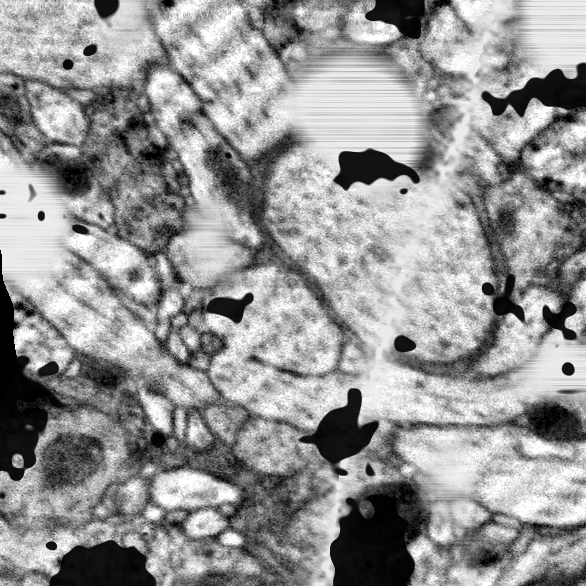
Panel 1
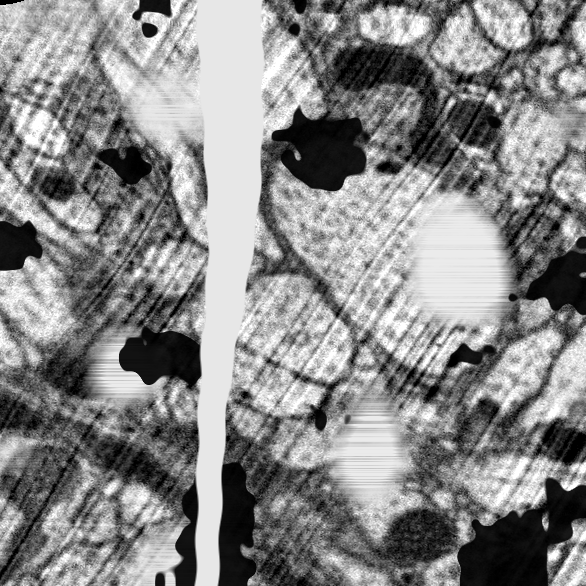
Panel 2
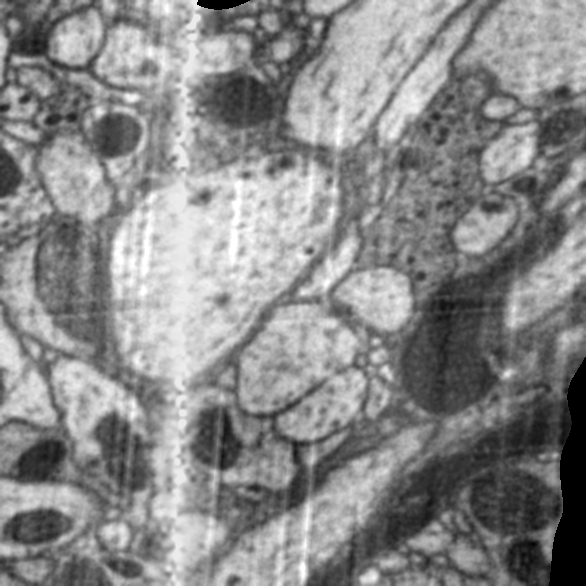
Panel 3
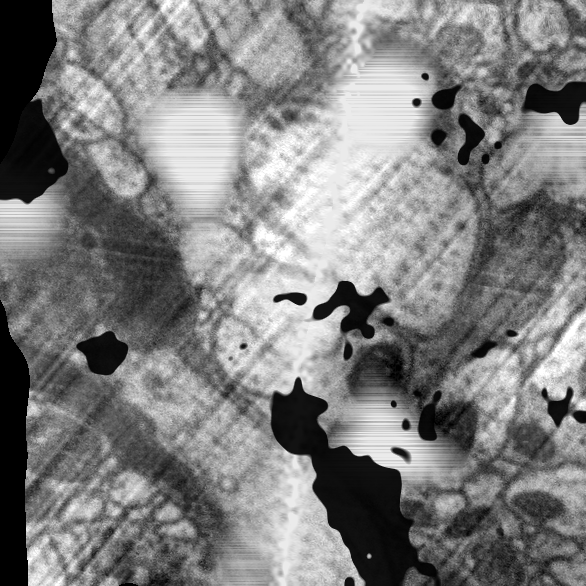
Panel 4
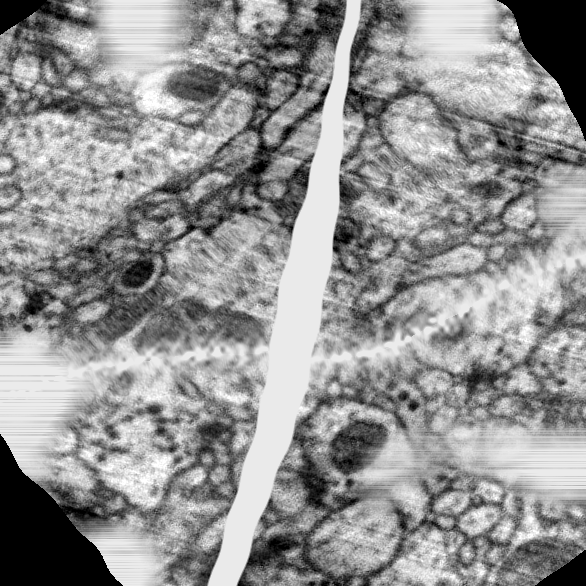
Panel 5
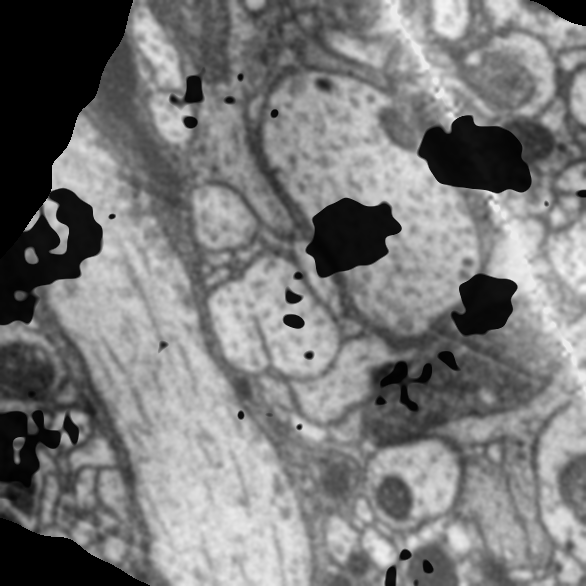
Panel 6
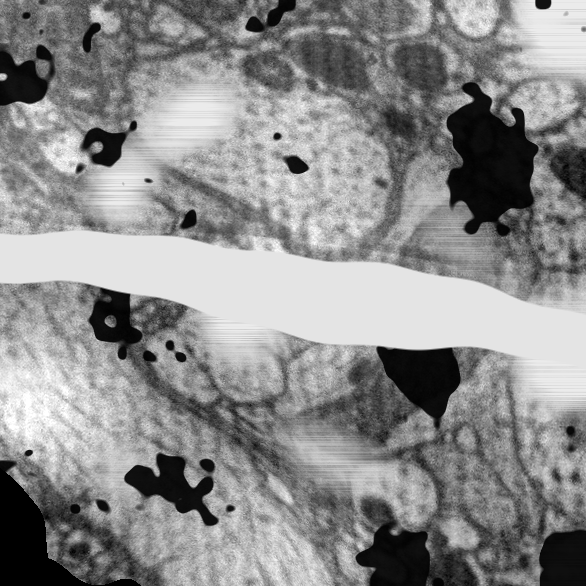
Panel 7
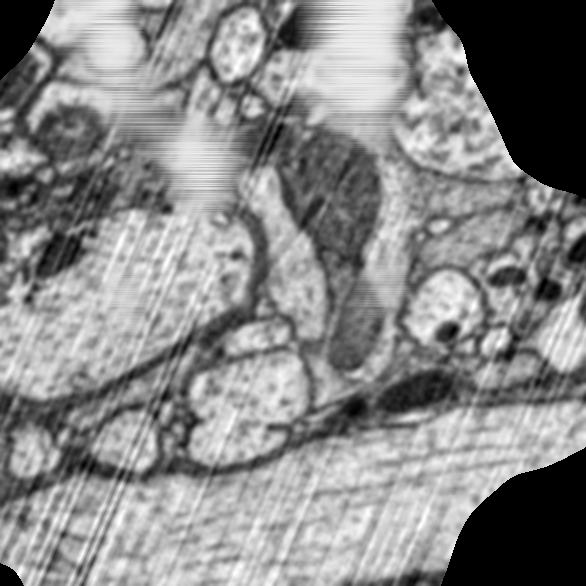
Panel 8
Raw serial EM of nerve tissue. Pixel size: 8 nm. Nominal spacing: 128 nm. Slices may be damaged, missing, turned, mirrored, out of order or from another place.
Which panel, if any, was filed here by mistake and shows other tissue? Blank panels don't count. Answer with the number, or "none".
5

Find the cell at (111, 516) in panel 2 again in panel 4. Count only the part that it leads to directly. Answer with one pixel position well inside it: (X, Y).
(86, 508)

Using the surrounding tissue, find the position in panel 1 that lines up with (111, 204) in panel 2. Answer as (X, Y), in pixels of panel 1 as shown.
(125, 197)

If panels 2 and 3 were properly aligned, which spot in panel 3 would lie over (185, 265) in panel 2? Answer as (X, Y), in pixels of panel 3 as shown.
(361, 289)

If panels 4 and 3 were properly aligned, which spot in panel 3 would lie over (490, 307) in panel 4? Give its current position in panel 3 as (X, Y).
(100, 332)

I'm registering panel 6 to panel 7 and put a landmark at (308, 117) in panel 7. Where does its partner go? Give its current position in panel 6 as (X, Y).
(407, 178)

